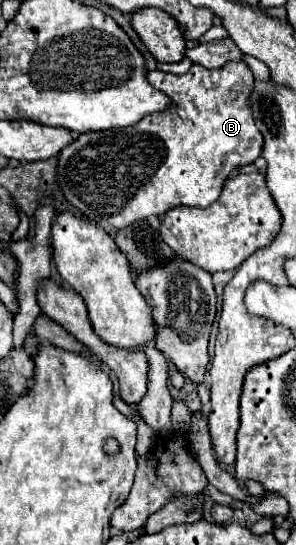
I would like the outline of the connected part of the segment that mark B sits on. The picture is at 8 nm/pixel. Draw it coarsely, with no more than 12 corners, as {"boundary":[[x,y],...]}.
{"boundary":[[246,62],[148,70],[164,112],[80,134],[64,198],[124,228],[206,208],[264,146]]}

